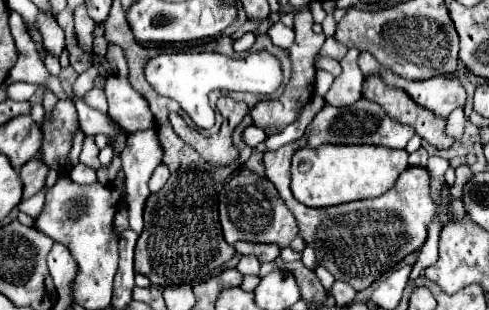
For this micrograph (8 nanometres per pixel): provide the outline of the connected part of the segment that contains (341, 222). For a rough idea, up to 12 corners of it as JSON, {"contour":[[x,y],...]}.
{"contour":[[305,135],[263,155],[299,235],[357,291],[427,241],[463,203],[407,167],[381,197],[319,209],[289,189]]}

